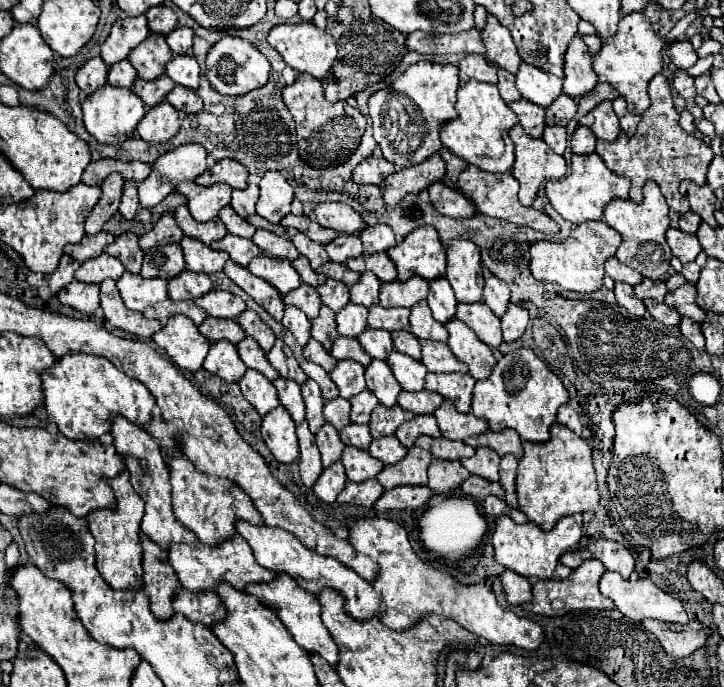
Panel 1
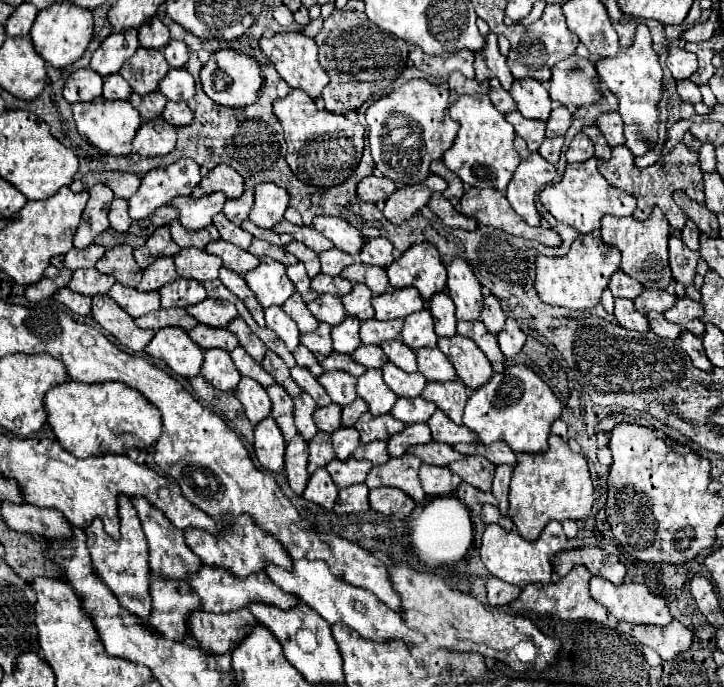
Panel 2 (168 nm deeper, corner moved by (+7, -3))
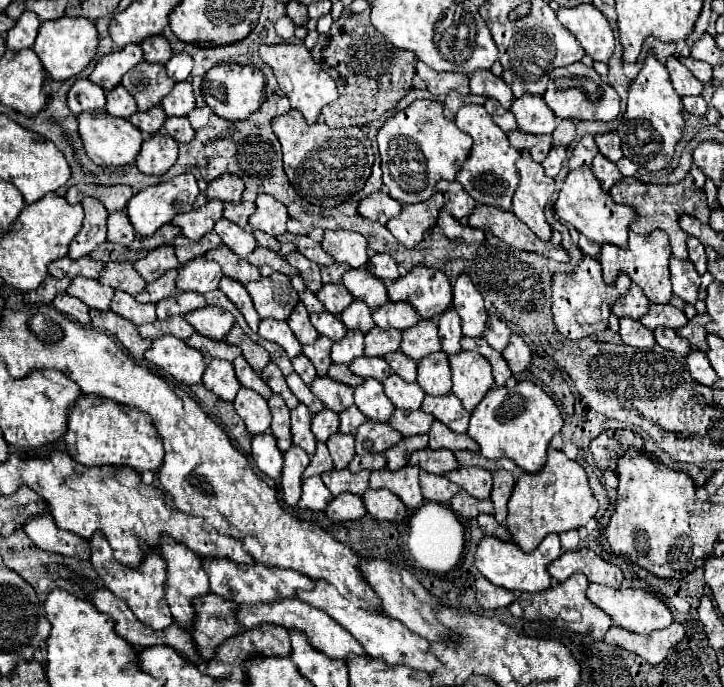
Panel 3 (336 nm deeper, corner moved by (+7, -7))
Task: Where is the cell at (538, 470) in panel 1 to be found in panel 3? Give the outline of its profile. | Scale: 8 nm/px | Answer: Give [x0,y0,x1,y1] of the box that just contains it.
[506,449,598,551]

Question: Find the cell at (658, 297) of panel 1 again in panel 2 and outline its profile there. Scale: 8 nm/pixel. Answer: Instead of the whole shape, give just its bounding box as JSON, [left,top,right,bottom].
[634,289,676,313]

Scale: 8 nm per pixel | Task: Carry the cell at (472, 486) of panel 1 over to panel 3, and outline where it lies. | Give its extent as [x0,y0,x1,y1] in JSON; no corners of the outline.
[450,491,494,519]

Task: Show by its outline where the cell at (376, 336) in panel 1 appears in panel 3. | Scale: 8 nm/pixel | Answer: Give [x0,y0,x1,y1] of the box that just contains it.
[350,357,390,381]

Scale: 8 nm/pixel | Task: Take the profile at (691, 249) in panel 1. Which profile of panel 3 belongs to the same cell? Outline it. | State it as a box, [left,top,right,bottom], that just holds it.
[670,259,700,305]

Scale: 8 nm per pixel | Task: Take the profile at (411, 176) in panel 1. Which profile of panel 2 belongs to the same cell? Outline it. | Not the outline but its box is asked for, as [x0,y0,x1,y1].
[384,175,446,223]

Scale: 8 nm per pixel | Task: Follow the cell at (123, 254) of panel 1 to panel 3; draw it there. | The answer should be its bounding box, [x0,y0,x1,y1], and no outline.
[98,263,146,295]

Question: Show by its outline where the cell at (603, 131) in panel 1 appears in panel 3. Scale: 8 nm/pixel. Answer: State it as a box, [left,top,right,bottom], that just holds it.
[592,155,622,193]

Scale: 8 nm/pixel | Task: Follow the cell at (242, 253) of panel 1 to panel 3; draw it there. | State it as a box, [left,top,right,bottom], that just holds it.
[204,245,260,285]

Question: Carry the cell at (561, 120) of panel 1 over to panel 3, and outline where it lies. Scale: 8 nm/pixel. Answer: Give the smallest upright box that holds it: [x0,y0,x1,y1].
[552,119,576,147]

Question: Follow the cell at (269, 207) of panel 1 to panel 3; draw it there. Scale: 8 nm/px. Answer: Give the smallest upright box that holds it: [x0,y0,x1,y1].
[250,195,288,237]

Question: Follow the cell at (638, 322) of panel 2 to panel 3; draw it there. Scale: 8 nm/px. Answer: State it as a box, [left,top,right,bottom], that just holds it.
[620,319,654,351]

